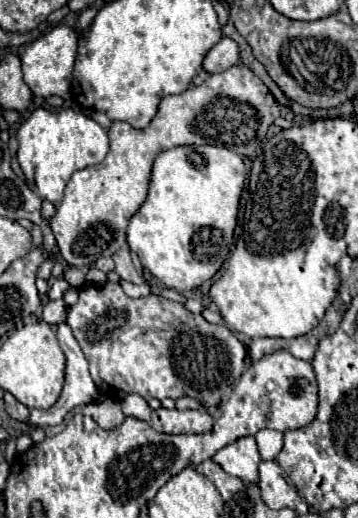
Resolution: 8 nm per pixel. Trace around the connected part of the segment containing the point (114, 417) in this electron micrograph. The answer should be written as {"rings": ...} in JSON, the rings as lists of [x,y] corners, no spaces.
{"rings":[[[103,399],[99,403],[91,403],[89,407],[89,415],[103,427],[103,429],[115,429],[125,421],[125,415],[121,411],[121,405],[113,399]]]}

